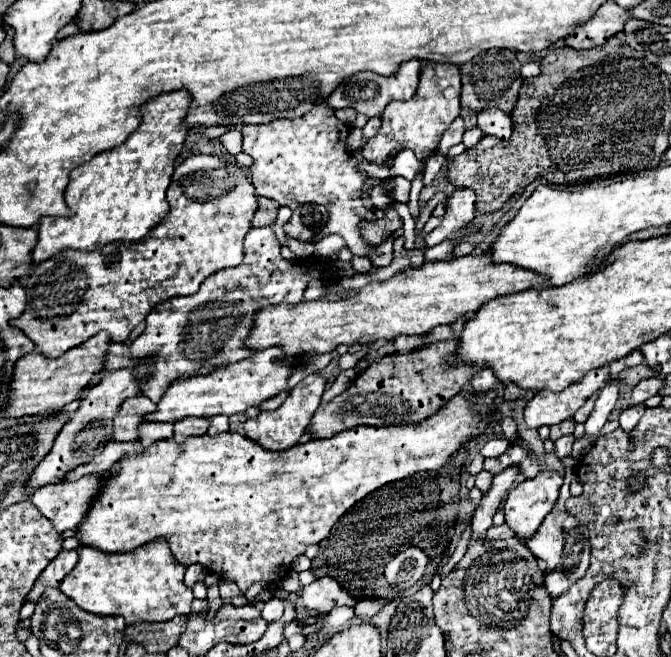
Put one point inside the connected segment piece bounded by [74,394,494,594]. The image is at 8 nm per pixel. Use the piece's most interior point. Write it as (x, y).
(243, 512)

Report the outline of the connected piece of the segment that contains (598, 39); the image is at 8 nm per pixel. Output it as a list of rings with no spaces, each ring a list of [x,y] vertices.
[[[606,2],[598,8],[592,20],[588,20],[584,26],[576,28],[570,36],[566,36],[566,46],[572,48],[594,48],[602,46],[606,40],[610,40],[614,34],[618,34],[626,20],[630,18],[630,12],[620,8],[614,2]]]

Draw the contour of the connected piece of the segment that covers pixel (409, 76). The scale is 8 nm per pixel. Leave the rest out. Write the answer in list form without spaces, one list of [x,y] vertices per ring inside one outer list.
[[[408,60],[400,66],[400,70],[386,78],[386,76],[380,76],[380,74],[374,74],[374,72],[360,72],[360,74],[354,74],[350,76],[348,80],[344,80],[328,98],[328,104],[332,108],[354,108],[356,112],[362,112],[366,116],[380,116],[382,110],[386,108],[386,104],[390,100],[410,100],[414,94],[416,94],[416,88],[418,88],[418,82],[420,82],[420,72],[422,72],[422,62],[420,60]]]

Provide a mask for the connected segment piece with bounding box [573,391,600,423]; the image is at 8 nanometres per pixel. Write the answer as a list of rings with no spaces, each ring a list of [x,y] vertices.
[[[596,391],[592,396],[590,396],[584,405],[575,413],[573,419],[576,423],[584,423],[588,419],[588,416],[595,406],[599,393],[600,391]]]

